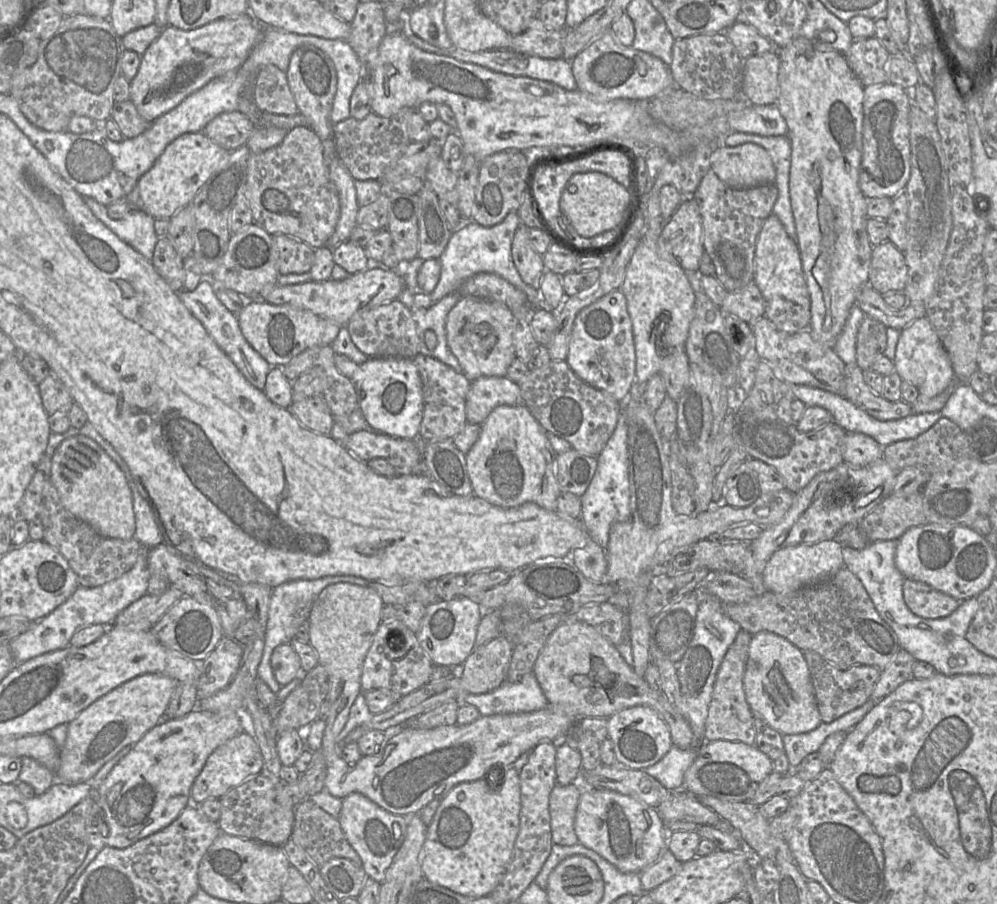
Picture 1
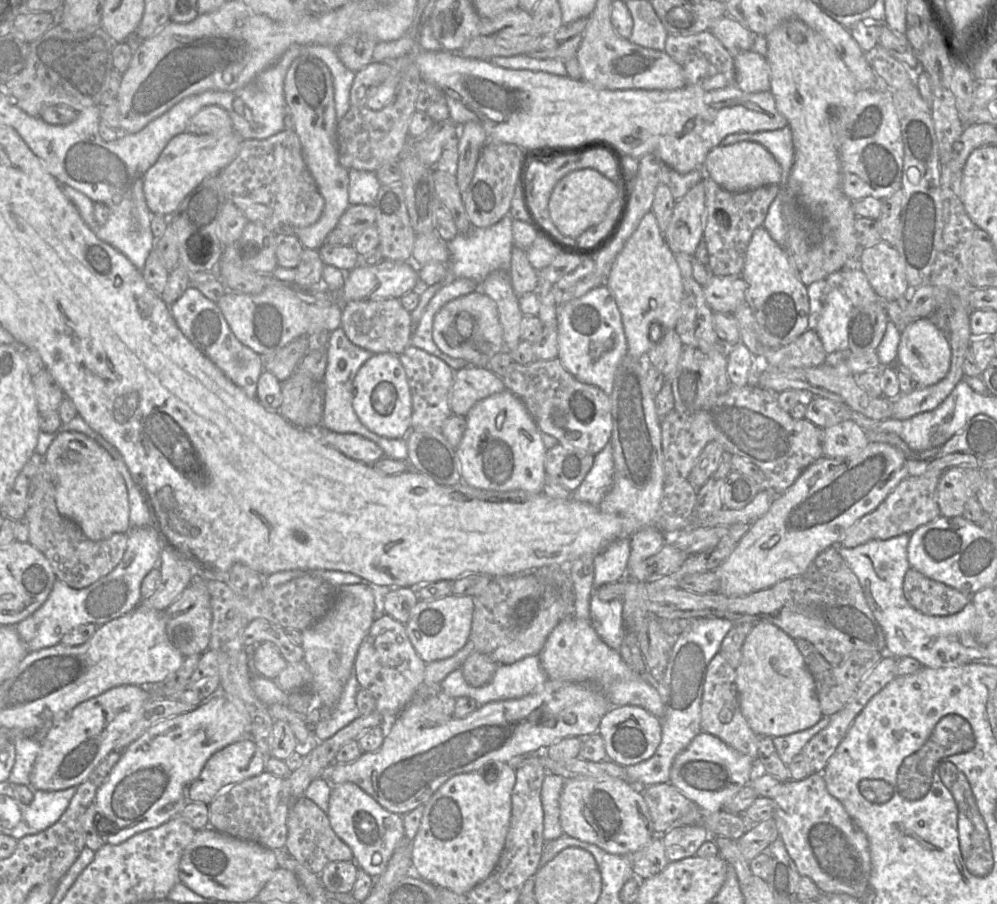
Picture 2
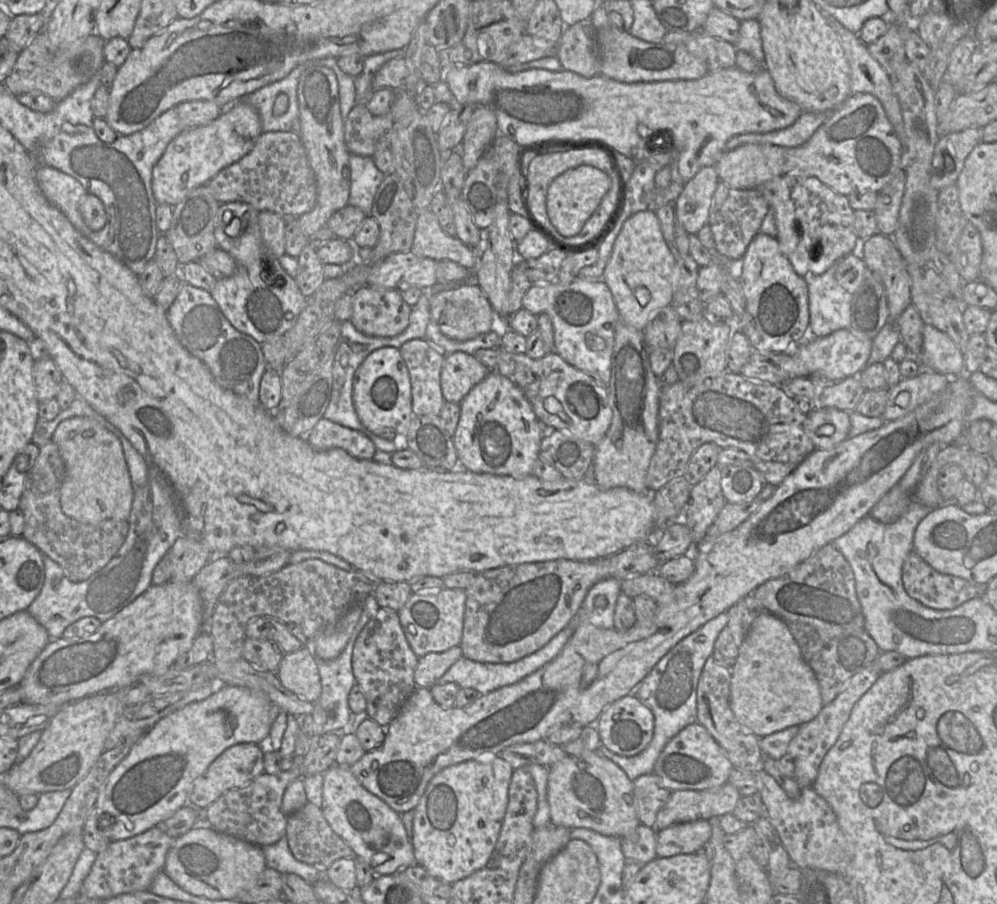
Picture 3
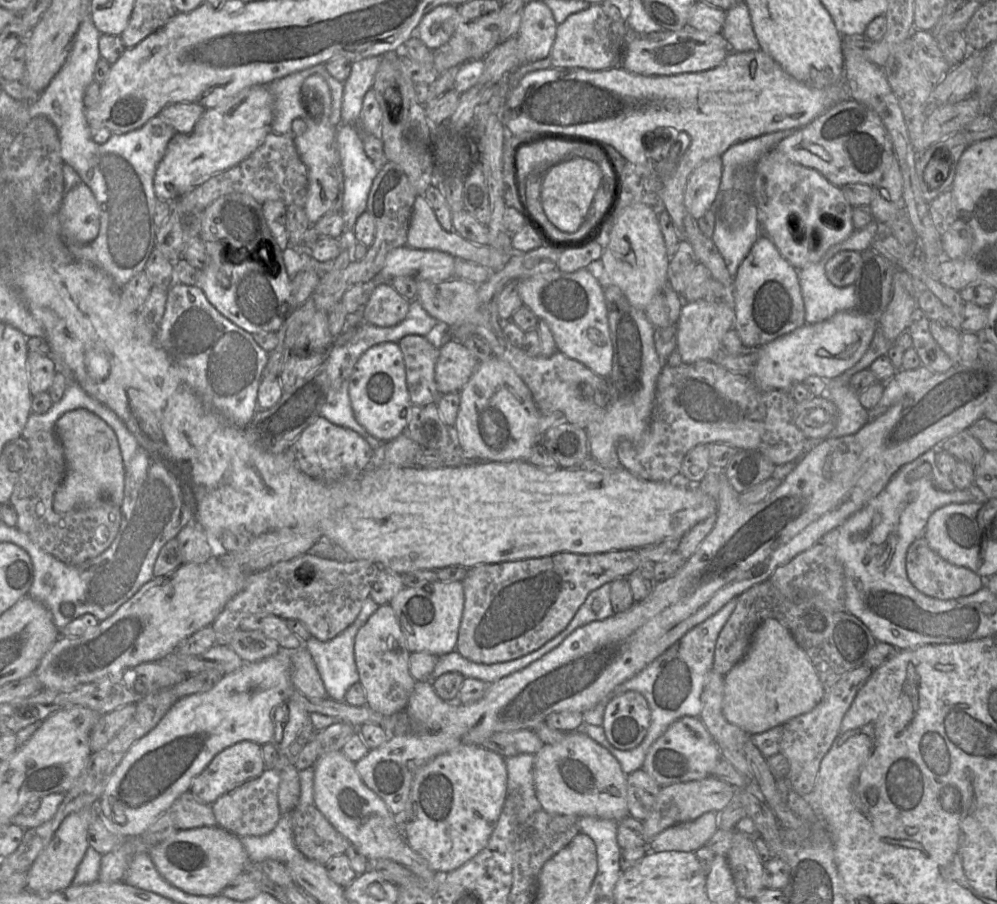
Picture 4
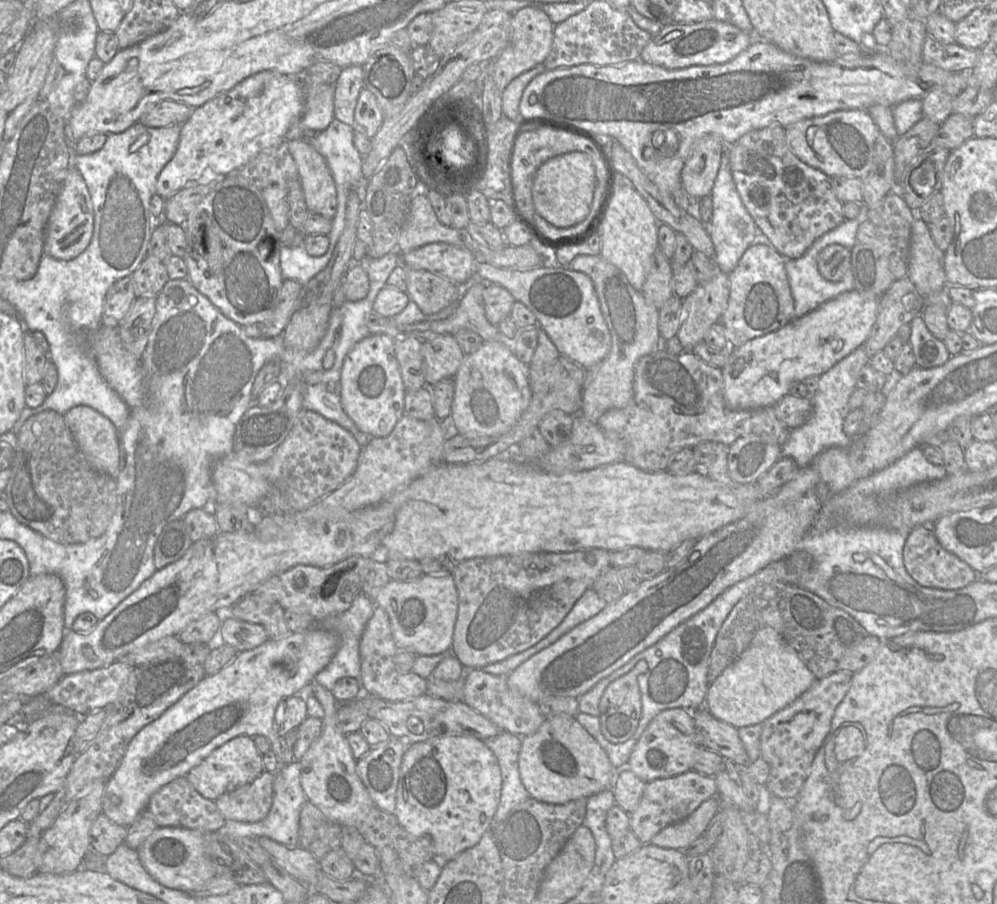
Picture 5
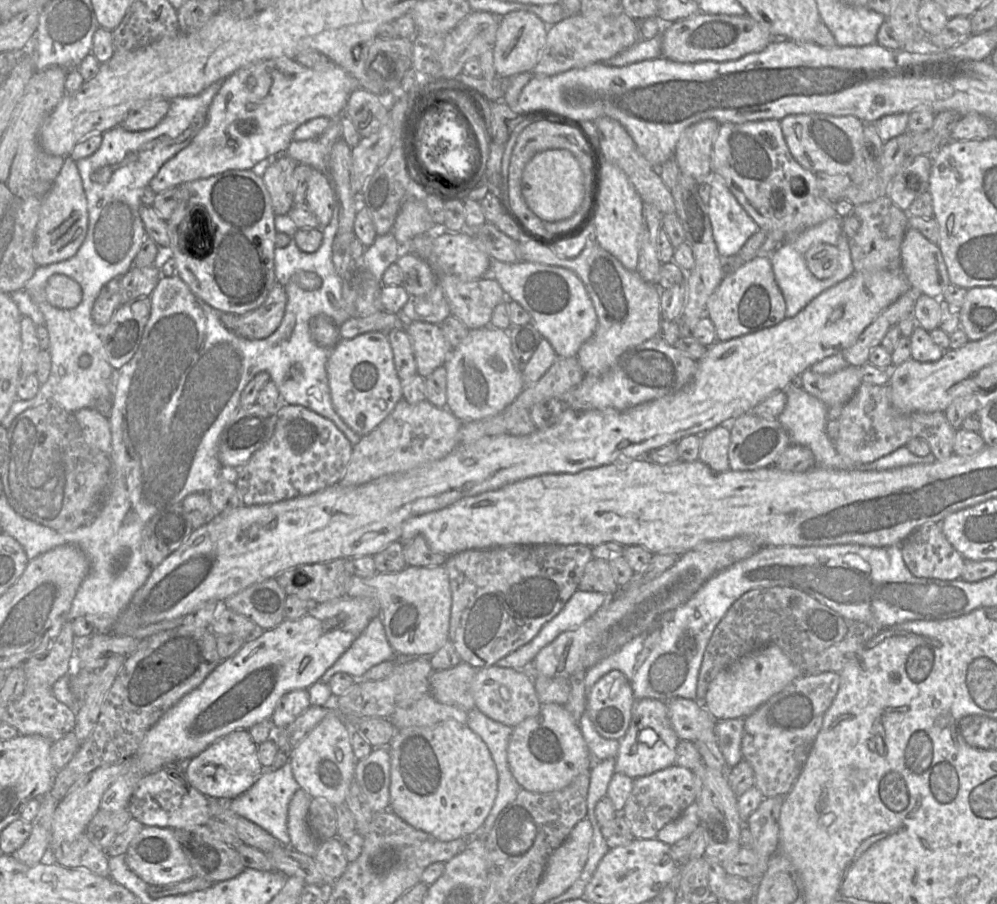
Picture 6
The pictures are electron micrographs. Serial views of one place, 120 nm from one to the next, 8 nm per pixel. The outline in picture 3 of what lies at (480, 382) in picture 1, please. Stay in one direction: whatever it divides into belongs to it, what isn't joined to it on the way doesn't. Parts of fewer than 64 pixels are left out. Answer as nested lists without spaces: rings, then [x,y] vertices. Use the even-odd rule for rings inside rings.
[[[456,351],[445,355],[441,389],[446,402],[458,403],[490,372],[474,355]]]

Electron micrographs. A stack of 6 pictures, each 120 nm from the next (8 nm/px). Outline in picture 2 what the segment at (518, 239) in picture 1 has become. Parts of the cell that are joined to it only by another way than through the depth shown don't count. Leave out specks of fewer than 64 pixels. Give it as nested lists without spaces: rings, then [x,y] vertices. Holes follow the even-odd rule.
[[[517,245],[512,248],[510,282],[519,298],[536,292],[539,286],[538,271],[530,264],[526,250]]]

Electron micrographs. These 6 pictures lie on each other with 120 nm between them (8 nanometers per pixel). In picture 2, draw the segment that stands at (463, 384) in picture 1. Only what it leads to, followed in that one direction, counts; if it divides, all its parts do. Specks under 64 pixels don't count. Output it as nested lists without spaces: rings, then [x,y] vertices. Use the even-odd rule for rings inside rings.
[[[412,344],[399,355],[405,369],[412,398],[411,430],[438,431],[452,414],[450,391],[455,371],[440,358],[421,350]]]

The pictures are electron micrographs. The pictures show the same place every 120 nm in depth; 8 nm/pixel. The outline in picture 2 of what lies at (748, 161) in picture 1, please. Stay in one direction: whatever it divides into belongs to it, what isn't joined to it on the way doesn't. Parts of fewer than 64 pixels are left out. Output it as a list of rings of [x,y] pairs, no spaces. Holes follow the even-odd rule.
[[[739,142],[729,146],[717,146],[707,155],[703,164],[705,176],[730,193],[755,190],[765,186],[779,186],[781,167],[763,146],[753,142]]]

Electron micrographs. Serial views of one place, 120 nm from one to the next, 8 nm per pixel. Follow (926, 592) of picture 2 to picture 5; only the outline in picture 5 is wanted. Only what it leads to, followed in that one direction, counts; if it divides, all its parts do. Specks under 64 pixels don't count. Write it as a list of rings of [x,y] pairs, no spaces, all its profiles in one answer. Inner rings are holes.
[[[931,525],[917,526],[911,530],[904,545],[903,561],[909,575],[923,587],[957,590],[979,578],[979,574],[967,563],[941,546]]]

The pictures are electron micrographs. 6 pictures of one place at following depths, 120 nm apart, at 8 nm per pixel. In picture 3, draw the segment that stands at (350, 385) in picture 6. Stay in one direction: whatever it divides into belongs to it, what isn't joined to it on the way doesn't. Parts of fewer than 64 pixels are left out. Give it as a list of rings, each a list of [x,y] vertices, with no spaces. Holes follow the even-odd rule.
[[[382,347],[370,353],[358,367],[354,375],[353,403],[360,422],[375,436],[393,440],[396,435],[405,435],[413,416],[410,377],[400,350]]]

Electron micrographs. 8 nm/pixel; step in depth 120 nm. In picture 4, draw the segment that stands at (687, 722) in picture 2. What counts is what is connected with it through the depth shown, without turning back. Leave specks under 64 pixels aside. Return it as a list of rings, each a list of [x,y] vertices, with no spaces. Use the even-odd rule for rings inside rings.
[[[737,598],[731,599],[717,613],[689,630],[643,670],[616,686],[598,704],[583,713],[584,723],[579,729],[606,748],[618,760],[626,775],[642,769],[649,748],[673,722],[684,716],[700,718],[702,710],[701,695],[709,673],[713,670],[716,641],[733,613],[736,602]],[[627,691],[636,691],[643,695],[650,707],[651,720],[648,732],[640,745],[631,750],[619,750],[613,747],[606,738],[603,717],[607,704],[614,697]]]

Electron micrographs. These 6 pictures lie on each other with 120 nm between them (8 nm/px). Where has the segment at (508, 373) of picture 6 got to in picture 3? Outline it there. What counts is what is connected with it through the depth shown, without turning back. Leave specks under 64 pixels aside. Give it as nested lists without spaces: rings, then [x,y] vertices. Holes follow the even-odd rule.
[[[490,370],[460,402],[460,418],[453,443],[459,466],[465,470],[516,479],[529,476],[539,458],[541,439],[541,423],[524,393],[496,370]]]

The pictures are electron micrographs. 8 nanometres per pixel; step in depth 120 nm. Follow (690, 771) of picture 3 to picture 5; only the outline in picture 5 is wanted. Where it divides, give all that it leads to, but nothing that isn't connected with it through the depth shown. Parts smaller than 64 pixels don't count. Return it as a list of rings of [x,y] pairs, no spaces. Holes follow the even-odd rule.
[[[683,708],[666,709],[651,720],[635,745],[626,768],[646,783],[655,779],[673,777],[692,770],[694,754],[698,747],[702,746],[698,746],[696,743],[696,728],[691,711]]]

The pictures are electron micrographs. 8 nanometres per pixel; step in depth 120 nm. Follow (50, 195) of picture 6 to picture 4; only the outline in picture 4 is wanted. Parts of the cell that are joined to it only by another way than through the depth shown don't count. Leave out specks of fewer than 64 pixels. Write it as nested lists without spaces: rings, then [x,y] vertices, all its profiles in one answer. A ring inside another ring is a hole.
[[[83,182],[65,193],[60,208],[60,219],[63,228],[63,239],[68,248],[69,241],[85,244],[93,241],[100,229],[100,210],[91,189]]]

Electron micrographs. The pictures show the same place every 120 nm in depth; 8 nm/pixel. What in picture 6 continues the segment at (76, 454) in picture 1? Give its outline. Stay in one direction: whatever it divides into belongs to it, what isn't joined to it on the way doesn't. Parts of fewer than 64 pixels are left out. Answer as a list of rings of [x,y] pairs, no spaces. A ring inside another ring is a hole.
[[[96,408],[78,410],[75,418],[82,430],[86,443],[107,455],[112,448],[110,420]]]

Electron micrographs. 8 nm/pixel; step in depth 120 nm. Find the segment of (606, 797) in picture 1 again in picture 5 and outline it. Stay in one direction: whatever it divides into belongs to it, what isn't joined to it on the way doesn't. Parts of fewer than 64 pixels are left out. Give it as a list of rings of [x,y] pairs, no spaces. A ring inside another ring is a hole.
[[[560,714],[546,718],[535,733],[521,738],[518,768],[521,781],[530,797],[540,802],[564,804],[579,798],[589,798],[605,790],[613,791],[616,782],[616,768],[597,740],[579,724],[576,716]]]

